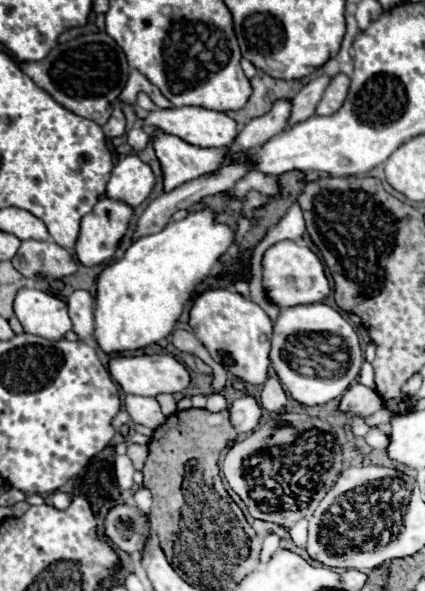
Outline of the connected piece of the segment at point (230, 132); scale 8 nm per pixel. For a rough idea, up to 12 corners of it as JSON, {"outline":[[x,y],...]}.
{"outline":[[198,106],[154,110],[142,120],[200,148],[226,148],[236,122]]}

